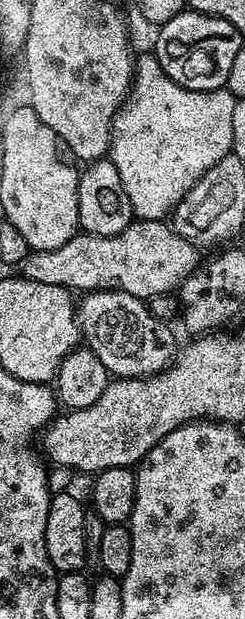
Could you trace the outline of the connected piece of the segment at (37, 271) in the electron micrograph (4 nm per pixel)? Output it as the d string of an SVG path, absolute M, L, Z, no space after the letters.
M133 220L124 231L116 235L96 235L79 231L75 233L64 247L56 247L52 251L40 251L39 249L27 252L20 264L21 276L28 281L36 283L52 283L71 291L93 291L95 289L120 289L123 293L149 299L170 295L177 290L184 279L188 279L191 273L200 264L199 246L194 242L184 239L165 220L144 221Z

